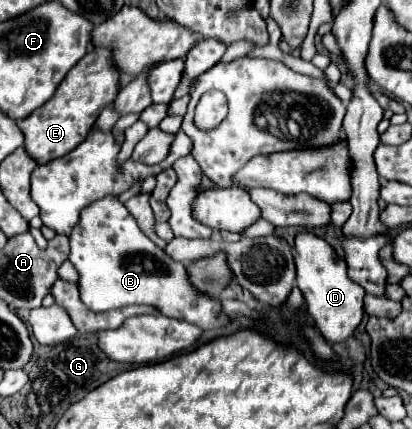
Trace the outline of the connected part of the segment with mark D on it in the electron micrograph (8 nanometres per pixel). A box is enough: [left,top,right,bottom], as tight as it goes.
[295,232,365,342]

